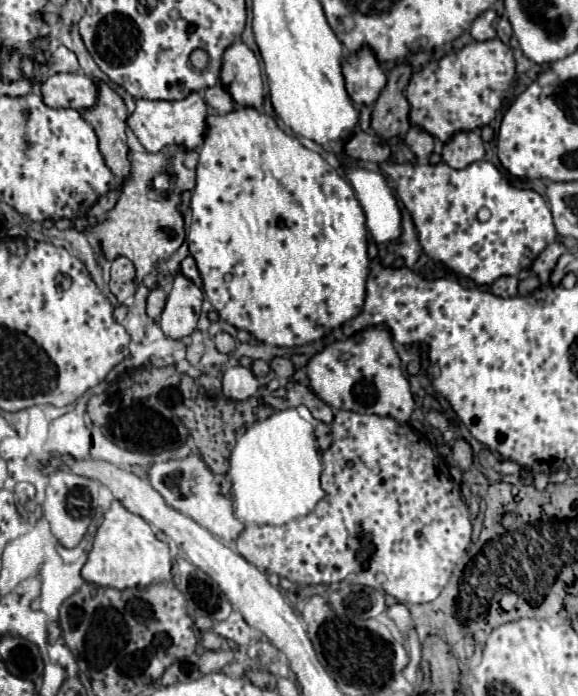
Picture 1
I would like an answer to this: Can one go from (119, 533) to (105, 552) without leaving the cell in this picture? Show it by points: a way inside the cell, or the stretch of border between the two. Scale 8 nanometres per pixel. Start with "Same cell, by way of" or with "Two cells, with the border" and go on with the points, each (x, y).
Same cell, by way of (108, 543)

